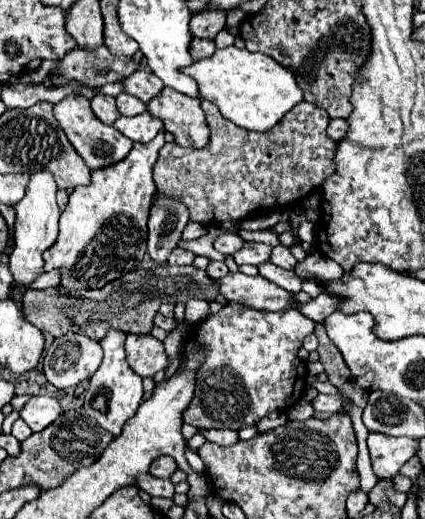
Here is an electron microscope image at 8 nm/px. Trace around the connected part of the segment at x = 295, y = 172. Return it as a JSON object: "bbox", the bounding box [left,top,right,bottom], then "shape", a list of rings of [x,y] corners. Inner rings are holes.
{"bbox":[154,101,338,223],"shape":[[[202,101],[202,109],[206,113],[208,127],[212,131],[210,145],[206,149],[184,149],[180,145],[166,143],[160,153],[158,161],[154,165],[154,183],[160,195],[178,197],[184,205],[190,209],[190,221],[198,223],[220,223],[226,219],[246,219],[258,211],[272,209],[272,207],[286,207],[292,205],[292,201],[302,201],[308,197],[314,189],[318,189],[324,179],[334,173],[334,155],[338,141],[330,139],[326,133],[328,127],[328,113],[318,109],[312,103],[302,101],[294,105],[286,113],[286,117],[274,125],[270,131],[258,133],[258,131],[246,131],[230,121],[226,121],[210,101]]]}

